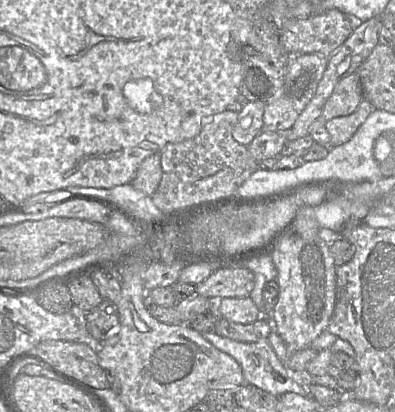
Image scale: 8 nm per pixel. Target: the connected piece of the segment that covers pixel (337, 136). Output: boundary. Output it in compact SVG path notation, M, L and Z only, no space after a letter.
M363 98L354 113L329 120L326 128L331 136L331 147L338 147L350 141L374 110L371 102Z

